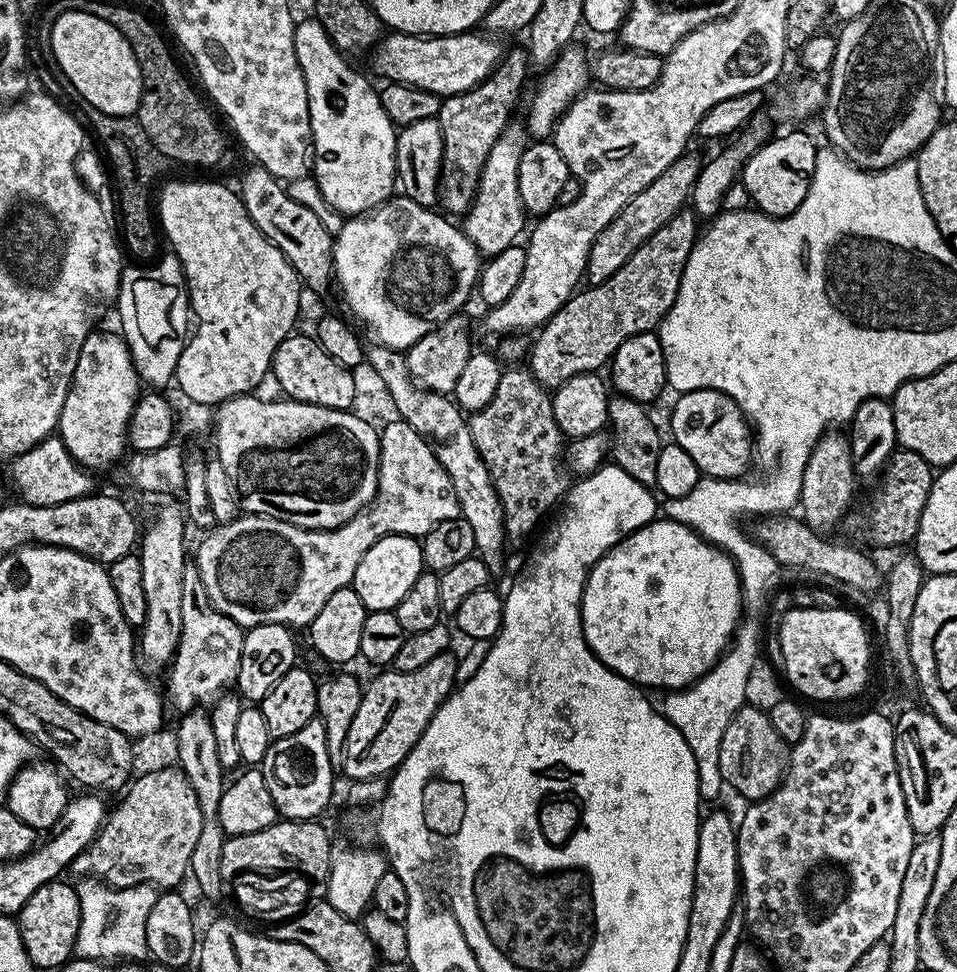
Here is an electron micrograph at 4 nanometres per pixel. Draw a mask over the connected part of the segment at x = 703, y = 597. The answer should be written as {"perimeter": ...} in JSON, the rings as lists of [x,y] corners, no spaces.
{"perimeter":[[[657,518],[650,524],[644,525],[638,531],[630,533],[601,558],[588,573],[588,580],[584,584],[584,597],[580,603],[580,617],[584,623],[584,637],[592,648],[592,652],[602,663],[619,676],[624,676],[637,686],[648,688],[664,688],[663,690],[679,690],[696,683],[701,676],[705,676],[724,655],[733,639],[736,625],[742,619],[742,597],[740,595],[740,575],[736,564],[728,553],[721,548],[715,548],[713,544],[680,524],[676,520]]]}

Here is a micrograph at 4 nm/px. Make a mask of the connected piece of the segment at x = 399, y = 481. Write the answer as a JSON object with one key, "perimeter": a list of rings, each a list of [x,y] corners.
{"perimeter":[[[400,419],[396,422],[383,425],[380,432],[380,469],[378,470],[376,498],[364,511],[359,512],[354,518],[350,518],[350,522],[346,522],[342,526],[333,529],[299,528],[290,522],[282,522],[278,518],[241,514],[236,519],[225,524],[216,524],[214,528],[203,533],[202,538],[204,538],[204,541],[196,548],[194,563],[196,569],[202,574],[202,586],[206,586],[206,594],[210,594],[210,602],[219,612],[226,614],[226,618],[233,620],[240,628],[247,630],[254,626],[262,626],[263,624],[287,624],[289,628],[299,630],[303,624],[304,627],[311,625],[312,620],[318,618],[318,610],[322,610],[322,606],[326,606],[326,598],[330,598],[330,594],[334,594],[334,590],[347,588],[351,585],[354,578],[354,570],[358,570],[358,562],[362,558],[362,554],[366,554],[366,550],[370,550],[370,546],[374,546],[374,542],[378,542],[387,536],[414,536],[423,538],[430,530],[434,530],[434,526],[438,526],[438,522],[446,522],[458,515],[460,515],[460,503],[454,494],[454,486],[450,482],[446,470],[442,470],[438,458],[432,453],[431,444],[423,436],[419,436],[405,420]]]}

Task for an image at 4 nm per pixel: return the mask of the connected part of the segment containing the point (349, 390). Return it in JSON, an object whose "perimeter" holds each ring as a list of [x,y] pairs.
{"perimeter":[[[293,334],[278,346],[272,359],[271,375],[276,375],[280,388],[289,400],[301,400],[303,404],[317,404],[327,408],[352,408],[354,402],[354,378],[352,369],[343,368],[317,342],[315,335]]]}

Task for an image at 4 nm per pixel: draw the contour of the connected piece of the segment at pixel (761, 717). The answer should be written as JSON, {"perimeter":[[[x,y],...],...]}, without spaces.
{"perimeter":[[[745,706],[736,711],[734,718],[730,718],[726,726],[726,734],[722,734],[722,742],[718,746],[718,766],[729,789],[733,788],[738,795],[745,796],[745,801],[755,802],[775,792],[780,781],[784,779],[784,772],[788,769],[789,751],[790,746],[784,741],[782,734],[774,730],[767,711],[763,707],[760,709]]]}

